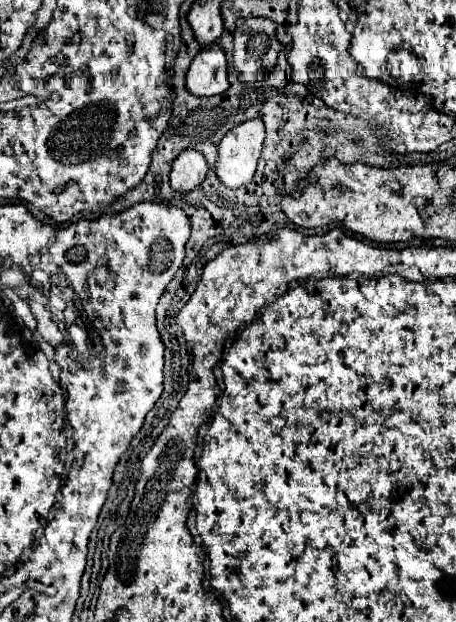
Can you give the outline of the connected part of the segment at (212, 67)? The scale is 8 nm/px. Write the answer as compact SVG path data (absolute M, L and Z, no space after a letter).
M212 44L192 60L186 74L186 88L194 96L214 96L224 94L228 86L224 50Z

